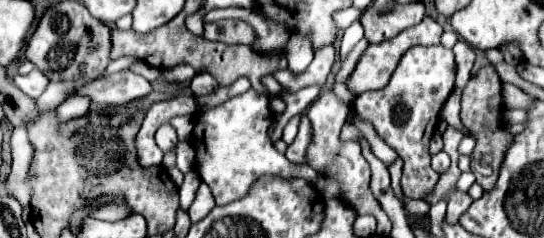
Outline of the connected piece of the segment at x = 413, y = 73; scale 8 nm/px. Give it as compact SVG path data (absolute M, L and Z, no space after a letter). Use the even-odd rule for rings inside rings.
M413 46L403 54L385 88L363 92L353 102L353 112L371 122L379 138L385 140L401 156L401 188L409 198L421 198L439 180L439 174L429 166L429 142L435 134L441 108L455 86L453 68L455 60L451 50L443 46Z

